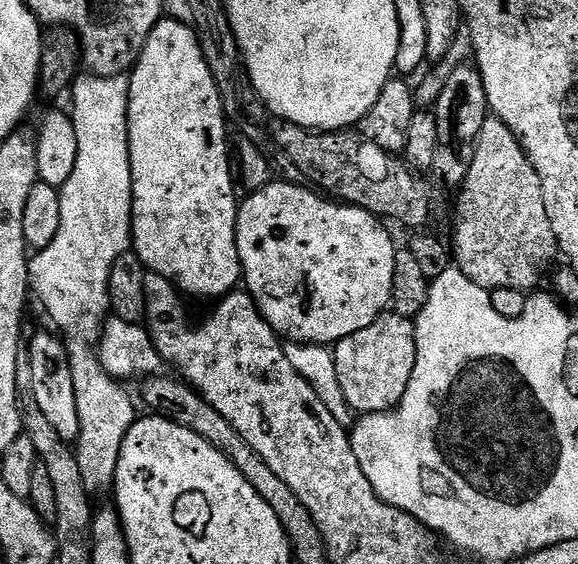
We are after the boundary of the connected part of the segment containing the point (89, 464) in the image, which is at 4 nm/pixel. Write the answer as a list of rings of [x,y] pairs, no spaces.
[[[126,74],[96,78],[75,77],[72,87],[74,110],[72,121],[76,128],[76,168],[72,176],[60,188],[60,228],[56,240],[48,248],[37,251],[30,258],[30,289],[38,297],[46,314],[58,325],[57,333],[64,339],[66,353],[70,356],[72,388],[76,388],[76,412],[78,413],[78,437],[76,457],[80,476],[91,495],[101,490],[109,491],[114,484],[116,464],[120,460],[120,448],[136,421],[134,402],[126,395],[121,381],[110,377],[98,359],[98,341],[102,339],[103,325],[111,313],[108,296],[108,276],[112,264],[132,246],[134,217],[132,216],[132,164],[128,144],[128,92],[130,80]]]

